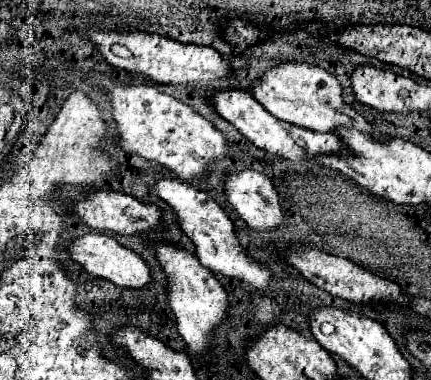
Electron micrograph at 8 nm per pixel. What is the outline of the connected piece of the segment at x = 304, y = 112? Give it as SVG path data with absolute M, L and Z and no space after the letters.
M279 64L275 68L269 68L261 82L253 86L251 90L253 98L259 100L273 116L279 120L287 120L295 126L303 126L307 130L315 132L335 132L337 128L355 128L371 138L383 142L391 140L387 134L383 134L375 124L371 124L367 118L357 114L345 100L343 100L343 88L341 84L325 70L309 64Z

